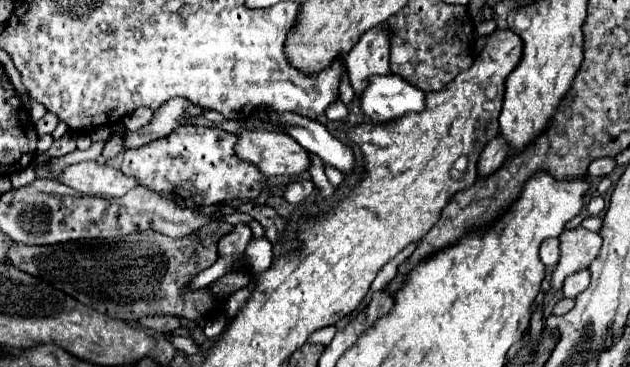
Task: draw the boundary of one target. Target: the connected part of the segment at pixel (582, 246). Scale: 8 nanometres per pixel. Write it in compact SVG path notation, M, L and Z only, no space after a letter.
M581 225L575 229L565 229L559 235L559 241L561 241L561 259L553 271L553 279L551 279L553 289L549 293L555 293L555 289L561 289L563 279L567 275L583 267L589 267L601 249L599 233L589 231Z

